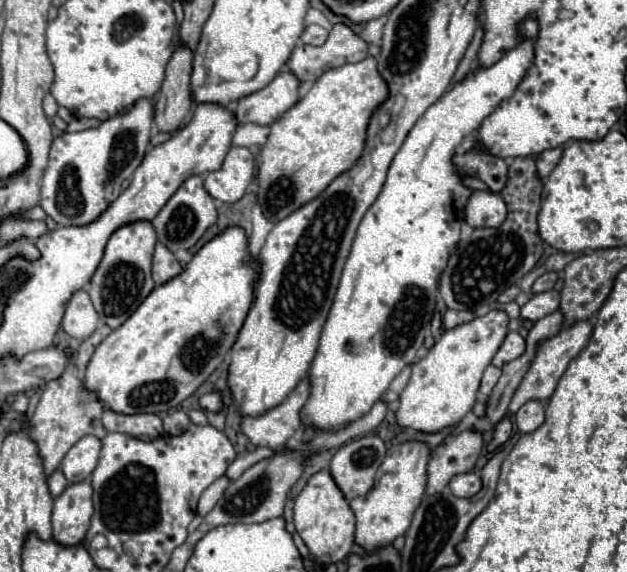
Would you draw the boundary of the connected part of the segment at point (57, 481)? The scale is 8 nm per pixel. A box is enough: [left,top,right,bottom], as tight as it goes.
[48,469,66,497]

